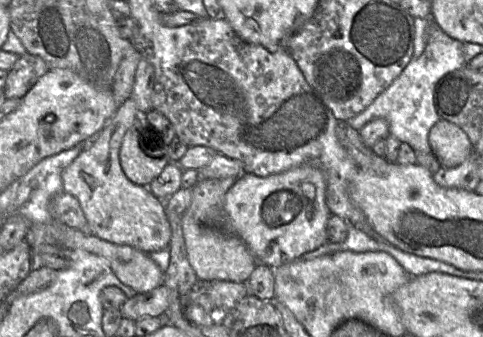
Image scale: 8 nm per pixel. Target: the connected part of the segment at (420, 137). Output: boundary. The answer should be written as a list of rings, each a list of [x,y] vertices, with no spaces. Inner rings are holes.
[[[431,21],[428,43],[422,55],[413,57],[401,74],[365,110],[347,123],[359,132],[370,121],[384,119],[389,125],[390,136],[410,145],[415,152],[429,153],[429,131],[441,120],[434,106],[436,83],[465,65],[463,43],[446,34]]]

